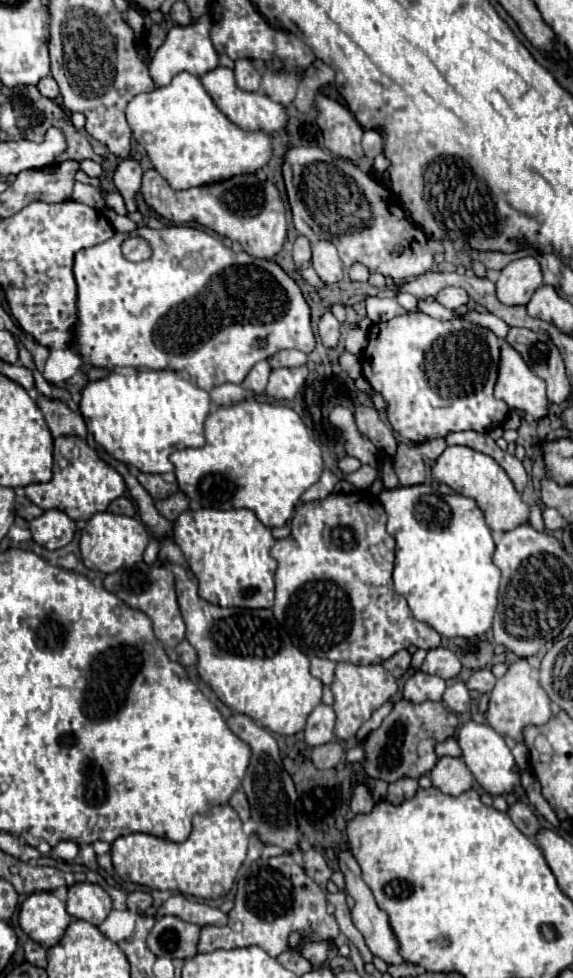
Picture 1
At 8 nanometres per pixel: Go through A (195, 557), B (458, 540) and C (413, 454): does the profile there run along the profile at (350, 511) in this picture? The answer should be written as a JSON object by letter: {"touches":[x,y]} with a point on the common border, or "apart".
{"A":{"touches":[274,572]},"B":{"touches":[393,570]},"C":"apart"}

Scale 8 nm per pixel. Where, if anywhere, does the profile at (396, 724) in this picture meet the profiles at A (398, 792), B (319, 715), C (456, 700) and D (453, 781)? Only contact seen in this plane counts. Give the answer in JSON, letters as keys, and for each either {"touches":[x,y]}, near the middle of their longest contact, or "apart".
{"A":{"touches":[402,777]},"B":"apart","C":{"touches":[450,709]},"D":{"touches":[434,765]}}

